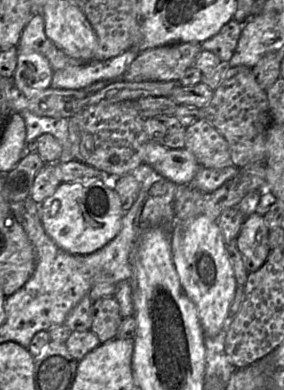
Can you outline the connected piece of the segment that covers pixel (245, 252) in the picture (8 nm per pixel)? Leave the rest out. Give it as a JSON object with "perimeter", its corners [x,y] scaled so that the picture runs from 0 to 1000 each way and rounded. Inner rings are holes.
{"perimeter":[[[894,544],[859,562],[827,618],[870,697],[905,695],[940,667],[944,597],[926,551]]]}

